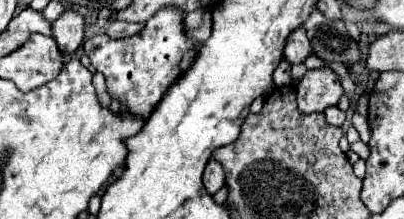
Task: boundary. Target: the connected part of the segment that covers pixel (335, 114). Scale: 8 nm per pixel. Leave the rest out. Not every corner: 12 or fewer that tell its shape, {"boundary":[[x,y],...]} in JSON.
{"boundary":[[327,107],[327,123],[341,127],[345,113],[339,107]]}

